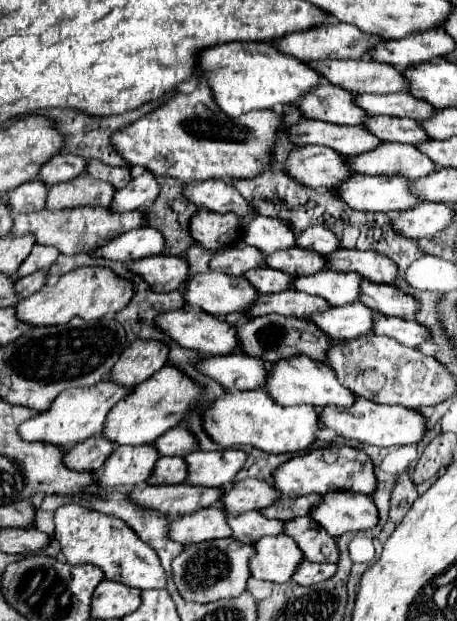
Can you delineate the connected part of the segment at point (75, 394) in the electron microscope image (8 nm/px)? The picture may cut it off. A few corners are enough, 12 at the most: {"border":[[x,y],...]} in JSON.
{"border":[[115,381],[67,389],[25,421],[25,441],[65,449],[99,435],[135,387]]}

